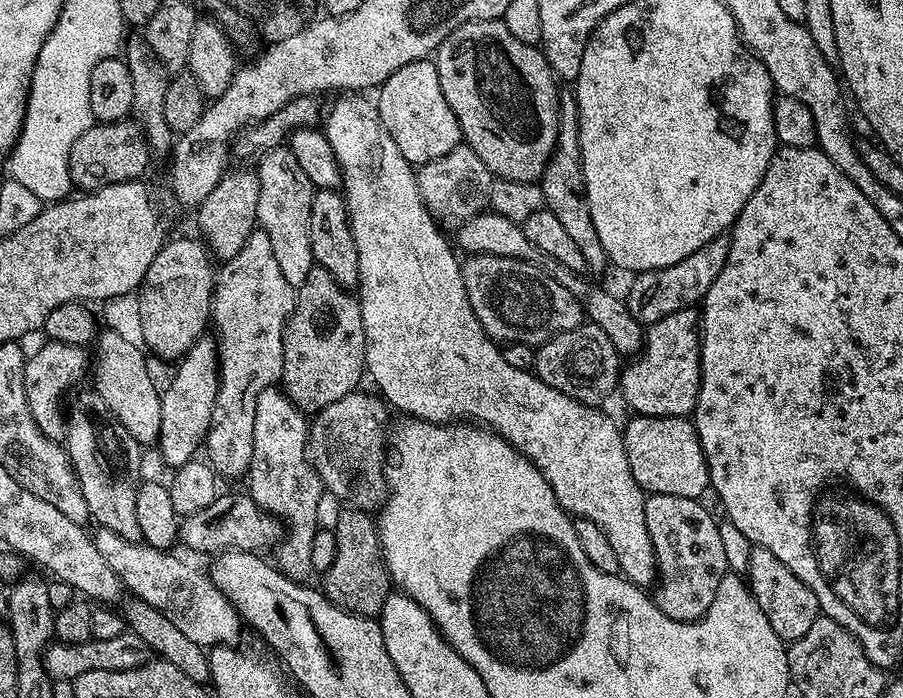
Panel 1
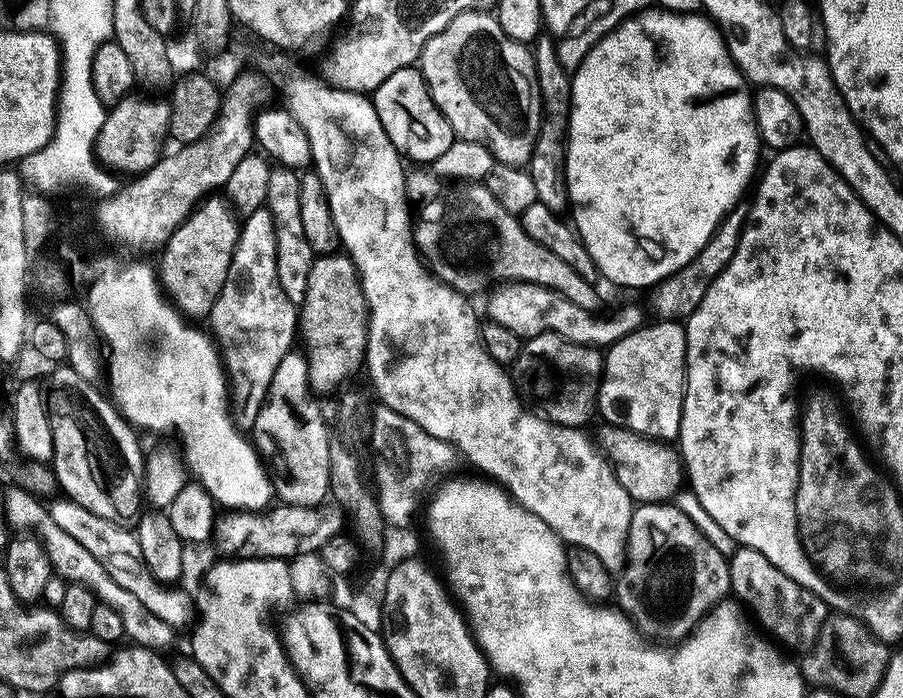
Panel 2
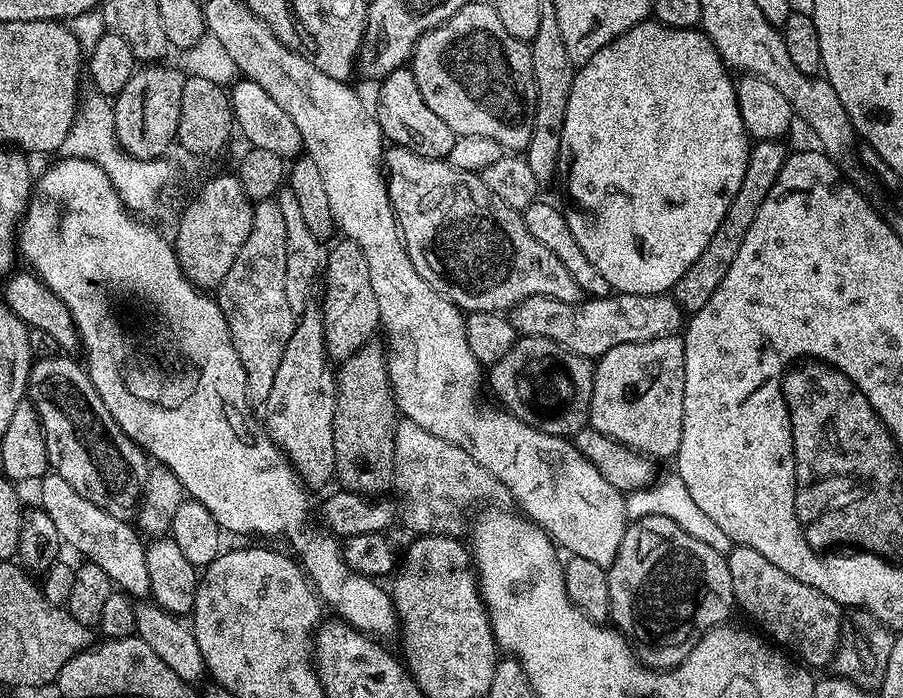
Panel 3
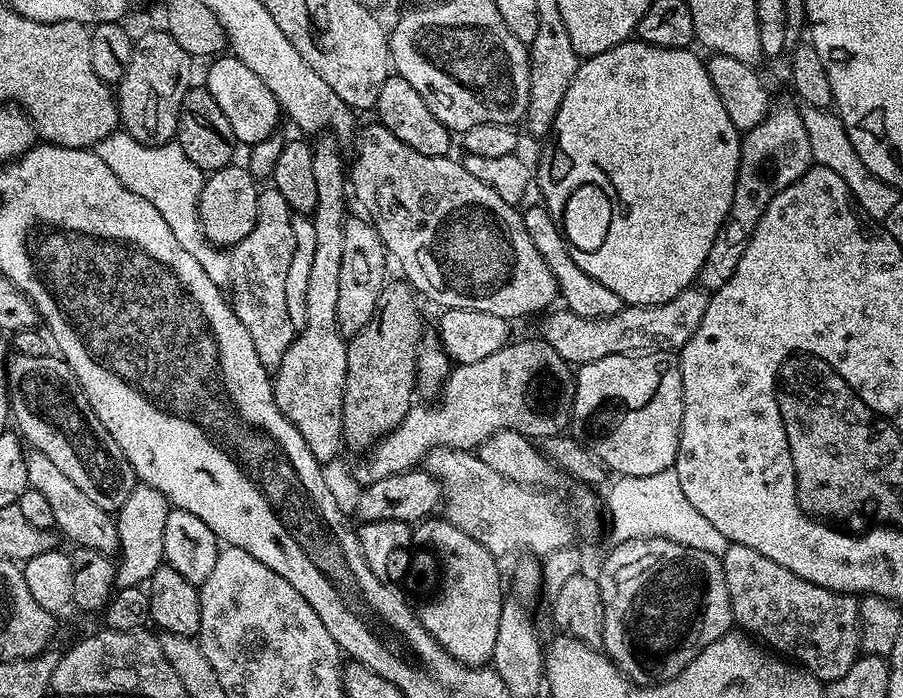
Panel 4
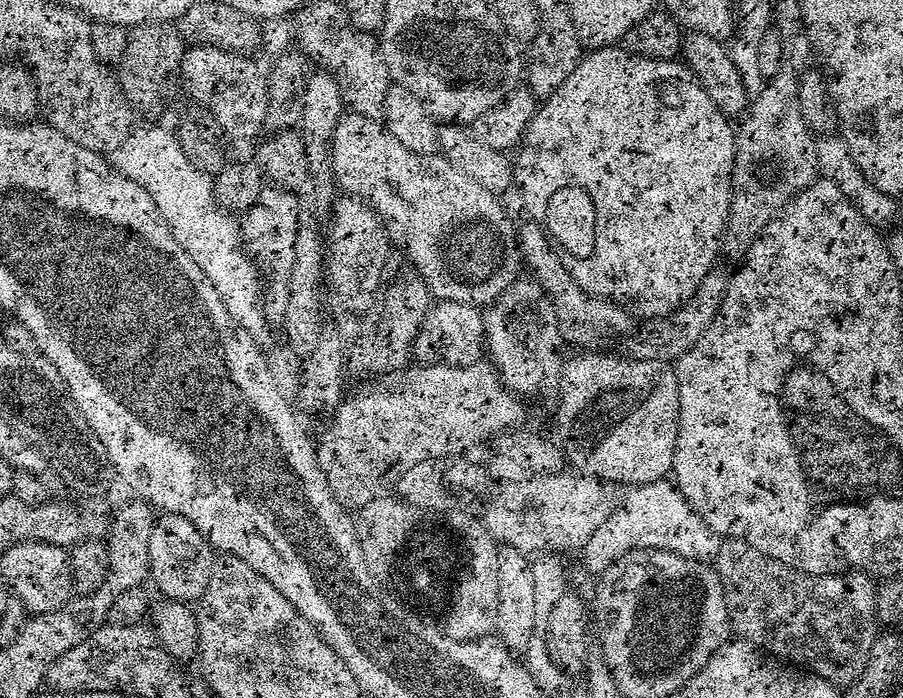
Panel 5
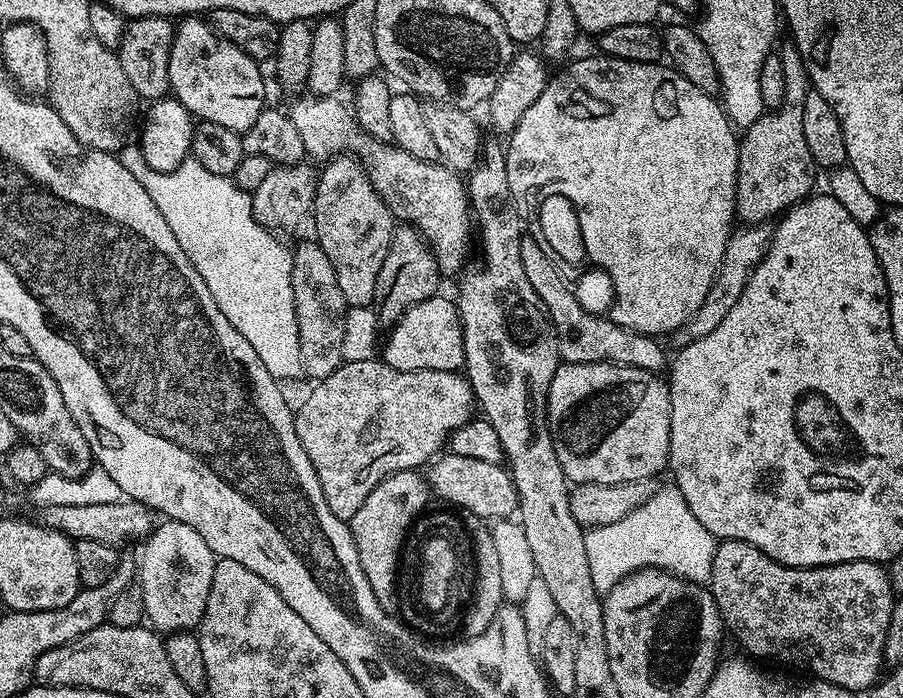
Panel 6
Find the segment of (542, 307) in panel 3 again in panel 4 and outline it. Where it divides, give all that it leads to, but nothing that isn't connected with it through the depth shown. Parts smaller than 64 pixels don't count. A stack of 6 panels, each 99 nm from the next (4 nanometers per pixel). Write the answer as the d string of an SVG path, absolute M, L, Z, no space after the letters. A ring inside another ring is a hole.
M693 286L682 290L682 294L670 302L634 304L606 318L582 318L567 310L552 310L543 317L544 325L539 335L549 349L553 348L557 352L553 353L559 359L567 360L573 366L589 364L607 356L631 356L645 352L675 353L684 348L690 338L694 338L694 330L698 330L698 322L702 322L702 314L706 314L708 297L709 293L705 289Z

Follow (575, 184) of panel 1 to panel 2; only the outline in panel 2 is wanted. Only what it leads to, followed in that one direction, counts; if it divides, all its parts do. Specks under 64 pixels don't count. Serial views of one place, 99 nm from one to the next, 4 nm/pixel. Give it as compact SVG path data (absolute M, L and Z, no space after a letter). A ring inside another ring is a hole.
M548 38L535 41L536 73L538 74L538 90L540 91L540 133L534 146L534 154L530 161L530 171L534 178L534 190L538 203L550 211L564 214L569 211L568 181L564 178L564 157L568 154L568 123L572 113L572 78L569 69L558 62L555 43Z

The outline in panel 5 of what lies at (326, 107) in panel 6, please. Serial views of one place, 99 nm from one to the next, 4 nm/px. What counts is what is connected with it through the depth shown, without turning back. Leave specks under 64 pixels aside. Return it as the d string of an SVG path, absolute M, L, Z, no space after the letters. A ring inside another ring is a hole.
M345 111L332 139L332 173L347 195L372 205L388 231L389 241L400 247L397 249L408 252L414 246L414 258L407 259L415 268L424 260L432 264L436 252L446 256L446 276L436 278L442 290L431 292L436 300L487 306L521 275L518 228L504 216L501 197L486 186L478 186L474 178L466 178L445 156L406 150L381 121ZM424 230L428 230L426 236ZM424 248L428 258L424 258Z

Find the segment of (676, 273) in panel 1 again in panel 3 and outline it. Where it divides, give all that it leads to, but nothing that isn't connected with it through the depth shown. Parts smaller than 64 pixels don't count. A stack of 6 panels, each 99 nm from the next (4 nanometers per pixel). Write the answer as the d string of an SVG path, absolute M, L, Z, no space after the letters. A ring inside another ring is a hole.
M762 140L751 145L742 186L730 202L726 218L722 218L718 230L714 230L714 238L706 242L706 250L702 250L702 254L694 258L686 274L682 274L682 278L678 278L676 285L670 289L671 299L685 313L691 314L702 310L702 306L706 306L706 302L710 300L710 294L714 294L714 290L718 290L718 286L722 284L722 278L726 278L726 270L730 270L730 266L734 263L734 257L742 247L742 238L746 238L746 230L750 230L750 222L754 222L758 206L764 201L770 186L774 184L776 176L782 170L786 155L784 146L779 140Z

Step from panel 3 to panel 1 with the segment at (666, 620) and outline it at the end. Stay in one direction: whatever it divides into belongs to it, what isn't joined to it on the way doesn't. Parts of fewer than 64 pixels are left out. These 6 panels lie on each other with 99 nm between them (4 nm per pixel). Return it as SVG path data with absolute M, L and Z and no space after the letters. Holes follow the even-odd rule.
M662 493L649 495L644 501L646 530L656 555L658 573L654 600L669 620L699 620L704 615L705 605L675 604L676 596L711 598L718 590L720 579L729 571L726 550L720 537L720 524L700 504L699 499Z

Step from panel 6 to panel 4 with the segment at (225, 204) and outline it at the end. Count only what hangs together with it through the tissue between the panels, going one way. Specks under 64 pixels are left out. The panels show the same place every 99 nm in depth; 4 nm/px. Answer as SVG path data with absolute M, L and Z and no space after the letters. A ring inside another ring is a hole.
M117 130L97 144L94 151L98 158L102 158L102 162L106 162L106 166L110 166L110 170L114 170L114 174L127 188L146 198L146 202L150 202L150 206L154 206L154 210L166 218L166 226L170 226L174 238L178 238L178 243L194 257L194 262L206 270L210 282L224 286L231 281L229 253L212 244L204 236L200 224L199 194L203 190L205 173L194 166L190 158L186 158L179 144L143 144L129 132Z

